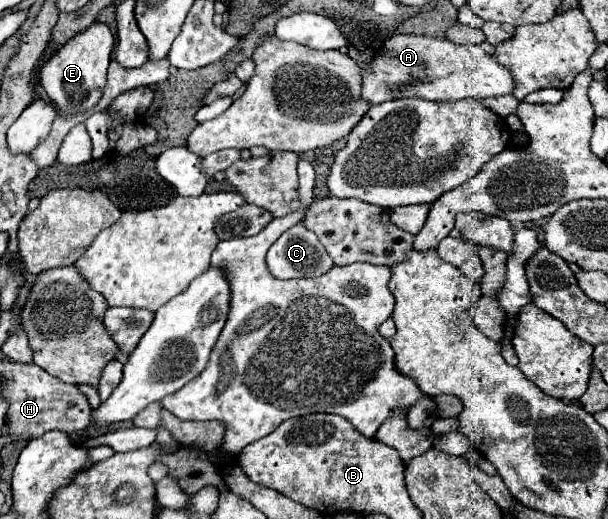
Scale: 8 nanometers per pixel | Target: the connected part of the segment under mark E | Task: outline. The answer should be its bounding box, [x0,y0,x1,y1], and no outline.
[40,21,114,115]

